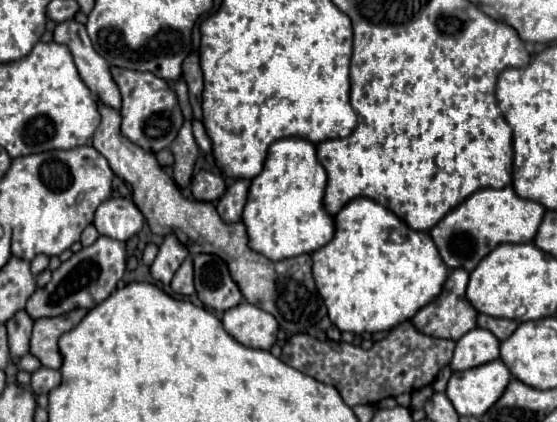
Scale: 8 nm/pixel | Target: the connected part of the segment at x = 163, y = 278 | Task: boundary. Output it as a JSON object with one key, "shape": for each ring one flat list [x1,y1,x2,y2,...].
{"shape":[[166,234,164,242,158,248,156,260,150,266,150,274,154,276,154,280,162,284,170,284,172,276,176,274,176,270,180,268,180,264,188,254,190,254,188,248,174,234]]}

